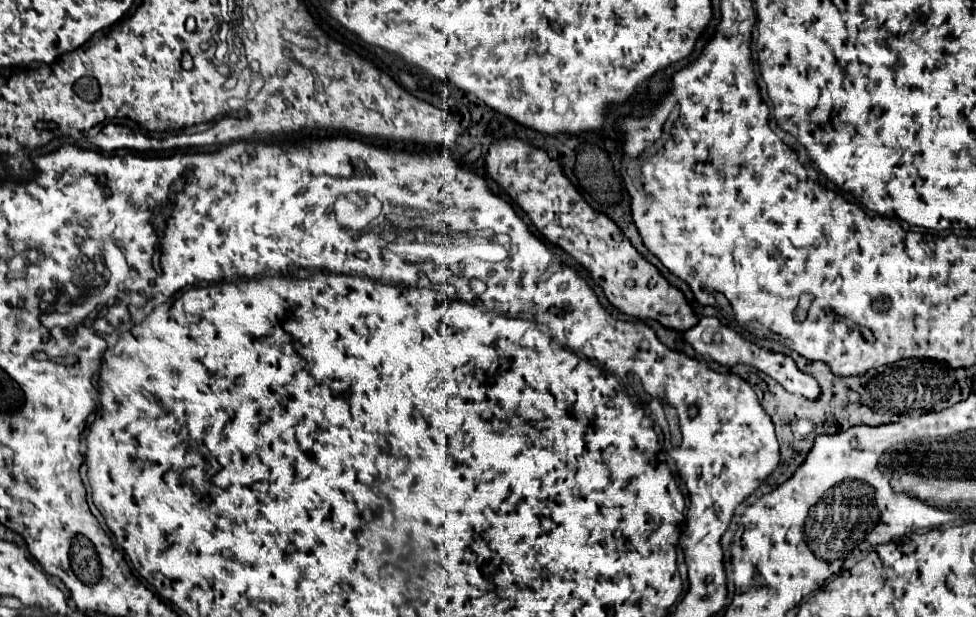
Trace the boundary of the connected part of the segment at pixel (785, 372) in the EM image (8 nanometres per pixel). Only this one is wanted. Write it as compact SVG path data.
M702 316L698 320L696 326L692 326L690 330L684 332L684 340L700 354L700 356L708 356L712 358L714 362L722 364L722 366L736 366L736 364L748 364L748 366L754 366L762 372L766 372L770 378L774 378L784 390L788 390L790 394L800 394L804 398L818 398L820 394L820 386L818 382L800 372L794 364L794 360L786 354L778 354L778 352L772 352L772 350L766 350L766 348L760 348L758 344L750 342L750 340L744 340L736 330L724 326L716 316Z

